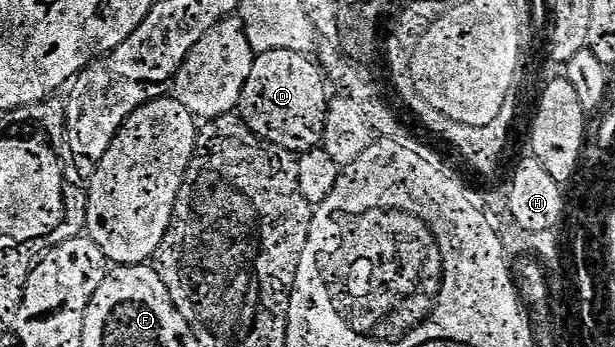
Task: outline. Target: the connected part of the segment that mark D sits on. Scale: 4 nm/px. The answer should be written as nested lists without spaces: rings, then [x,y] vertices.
[[[291,49],[271,50],[267,53],[256,53],[253,57],[251,74],[243,86],[239,115],[245,124],[256,136],[261,136],[280,148],[300,154],[310,152],[313,148],[322,147],[325,139],[325,118],[329,115],[331,96],[325,93],[327,77],[320,64],[314,62],[303,52]]]

